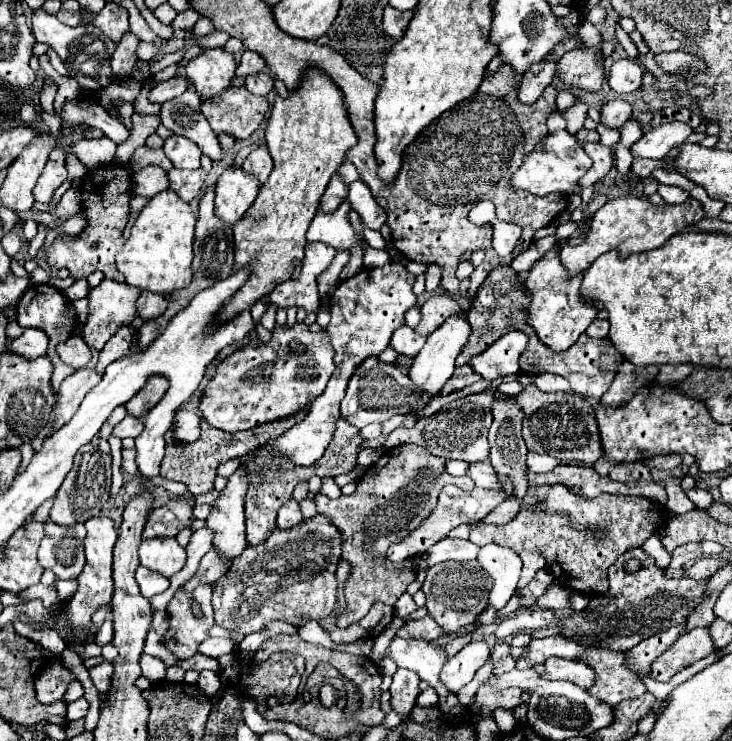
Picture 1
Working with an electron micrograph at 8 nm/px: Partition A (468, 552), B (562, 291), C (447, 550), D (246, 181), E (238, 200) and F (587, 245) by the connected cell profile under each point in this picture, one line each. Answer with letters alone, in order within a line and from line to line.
A C
B
D E
F

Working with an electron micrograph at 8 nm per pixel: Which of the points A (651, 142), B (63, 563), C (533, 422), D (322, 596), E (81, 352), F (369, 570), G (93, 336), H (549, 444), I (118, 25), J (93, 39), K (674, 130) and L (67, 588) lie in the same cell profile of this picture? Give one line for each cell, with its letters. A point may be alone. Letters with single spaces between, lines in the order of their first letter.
A K
B
C H
D
E
F
G
I
J
L

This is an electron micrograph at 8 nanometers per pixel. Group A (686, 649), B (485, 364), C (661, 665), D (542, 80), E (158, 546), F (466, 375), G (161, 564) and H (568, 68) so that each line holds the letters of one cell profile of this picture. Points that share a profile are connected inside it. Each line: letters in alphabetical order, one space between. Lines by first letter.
A C
B
D
E G
F
H

